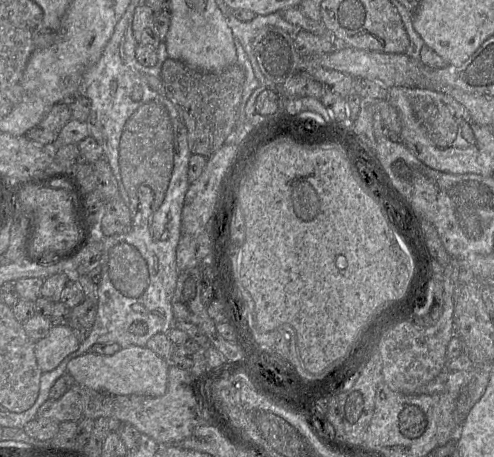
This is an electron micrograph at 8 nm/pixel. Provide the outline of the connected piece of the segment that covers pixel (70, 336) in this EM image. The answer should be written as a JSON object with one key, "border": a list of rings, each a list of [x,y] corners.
{"border":[[[52,326],[45,338],[35,342],[35,357],[40,370],[45,373],[55,369],[79,345],[80,341],[69,326]]]}

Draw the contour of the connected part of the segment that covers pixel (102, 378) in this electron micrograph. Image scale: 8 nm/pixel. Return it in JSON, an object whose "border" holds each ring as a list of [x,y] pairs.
{"border":[[[131,345],[121,347],[112,355],[91,352],[73,358],[67,364],[66,372],[80,388],[108,393],[111,395],[139,395],[160,397],[166,393],[169,362],[147,347]]]}

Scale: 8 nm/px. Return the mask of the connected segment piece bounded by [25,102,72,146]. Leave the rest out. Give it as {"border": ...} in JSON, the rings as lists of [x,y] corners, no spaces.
{"border":[[[69,102],[56,103],[39,124],[26,132],[25,137],[38,145],[52,146],[62,128],[71,119]]]}

